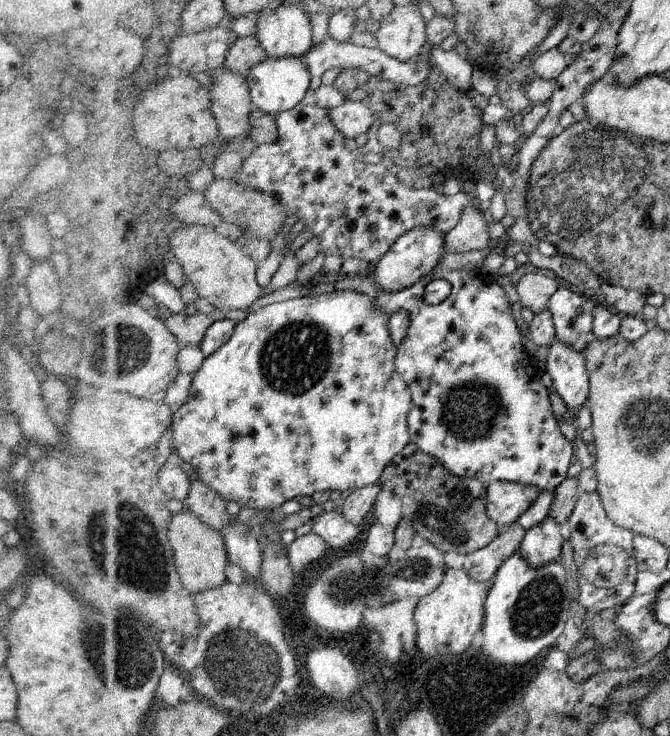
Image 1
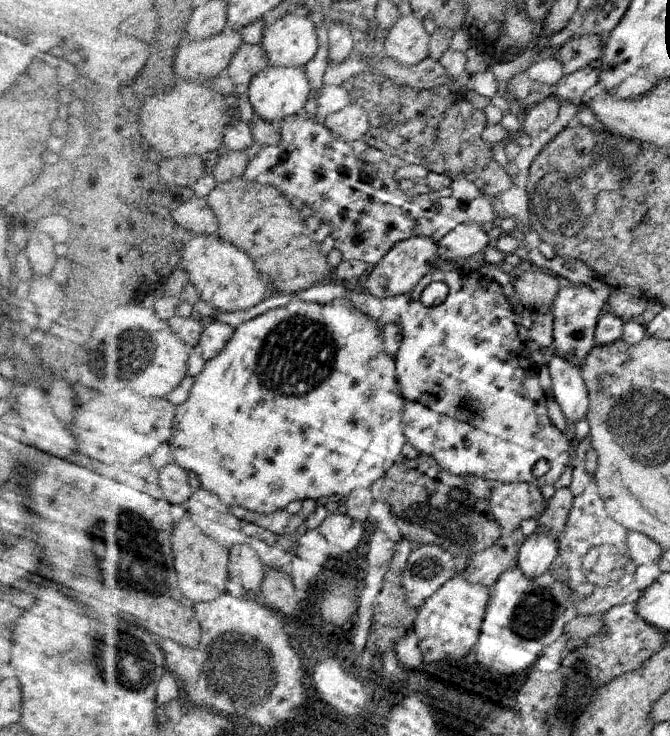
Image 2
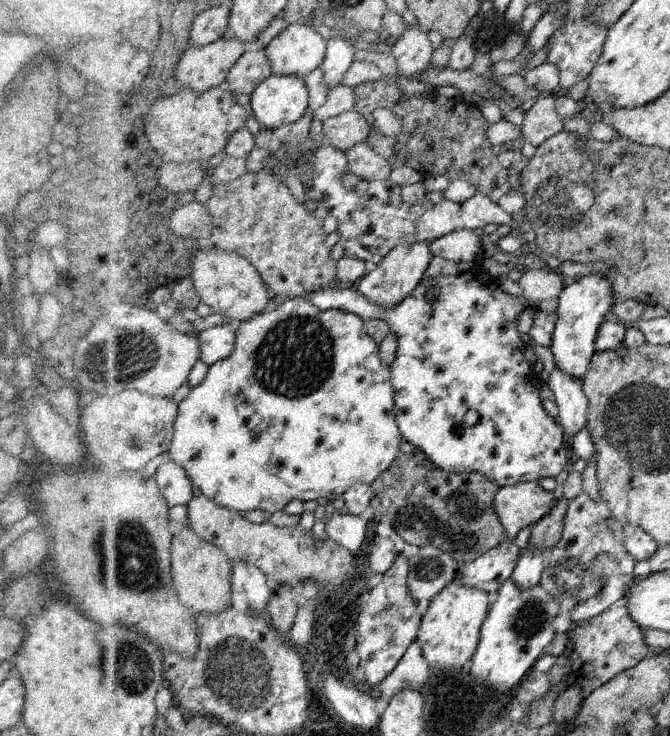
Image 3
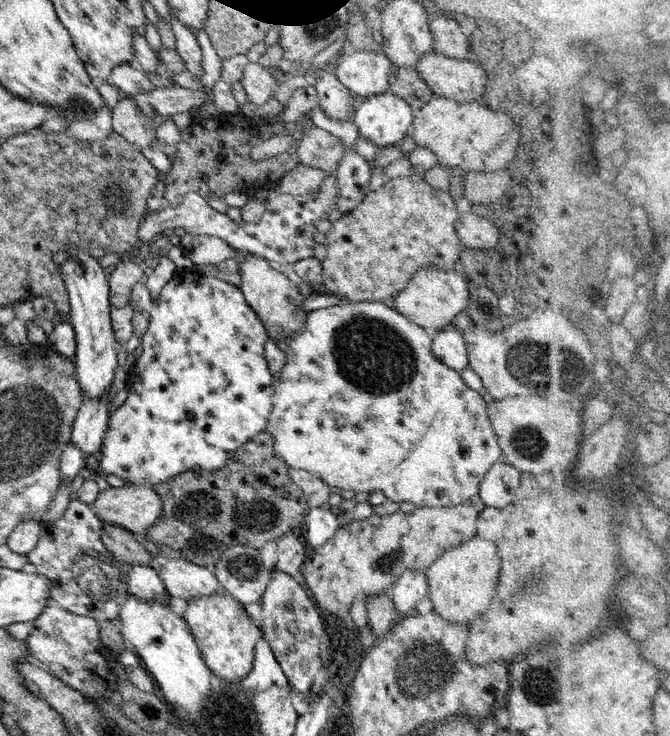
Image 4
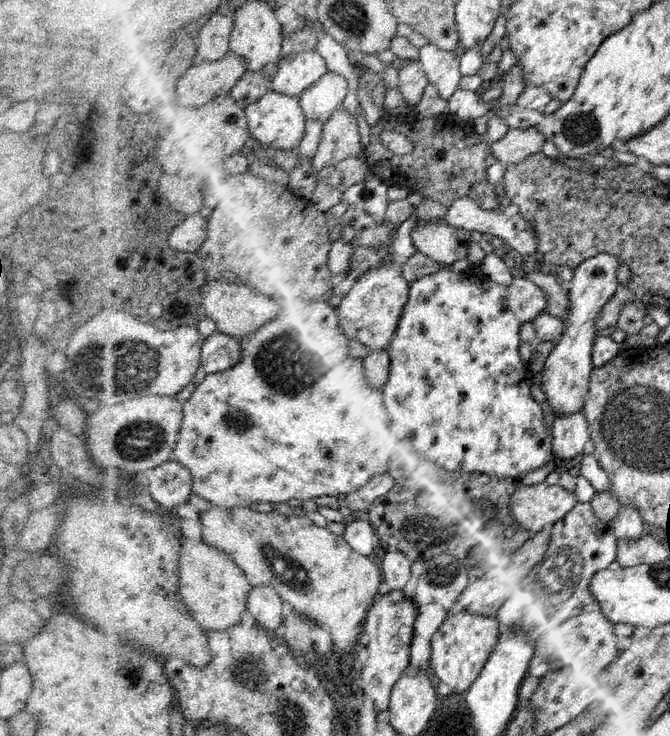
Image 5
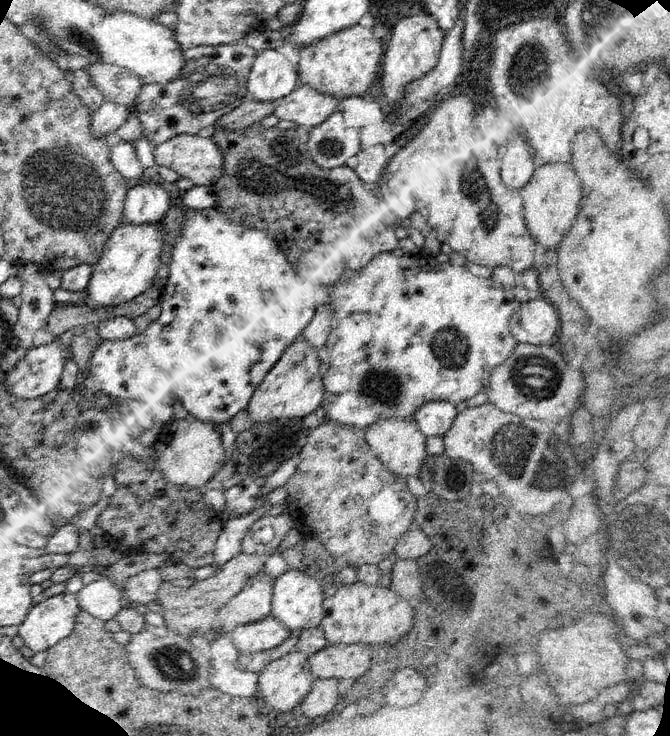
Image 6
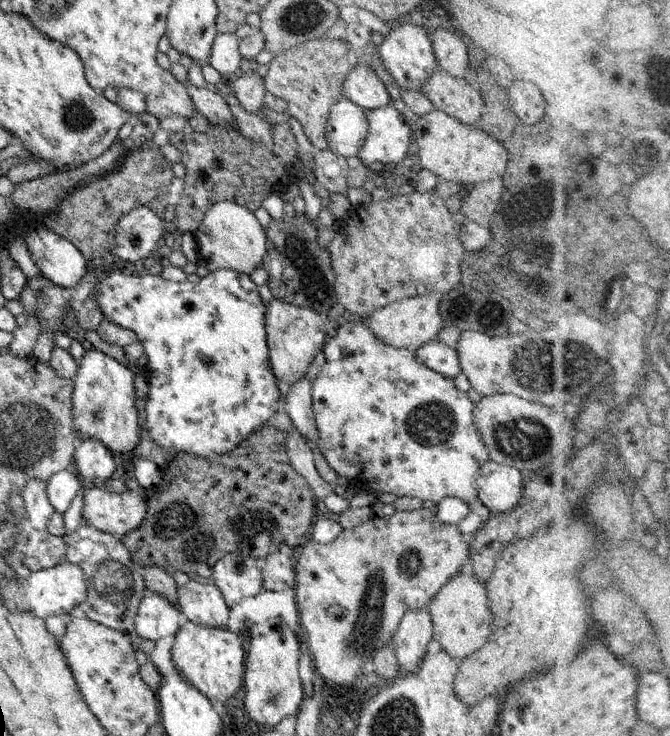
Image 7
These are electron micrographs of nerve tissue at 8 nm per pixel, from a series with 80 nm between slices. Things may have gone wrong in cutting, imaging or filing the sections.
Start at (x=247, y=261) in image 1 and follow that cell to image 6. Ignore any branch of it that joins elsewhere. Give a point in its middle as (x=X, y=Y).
(x=397, y=443)

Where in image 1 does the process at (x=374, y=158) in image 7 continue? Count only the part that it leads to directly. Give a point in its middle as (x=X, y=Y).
(x=278, y=86)

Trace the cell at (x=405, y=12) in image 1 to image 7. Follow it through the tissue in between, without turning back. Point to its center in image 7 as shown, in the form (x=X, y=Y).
(x=246, y=87)

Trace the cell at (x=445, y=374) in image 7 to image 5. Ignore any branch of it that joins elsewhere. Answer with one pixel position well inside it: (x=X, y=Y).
(x=222, y=352)

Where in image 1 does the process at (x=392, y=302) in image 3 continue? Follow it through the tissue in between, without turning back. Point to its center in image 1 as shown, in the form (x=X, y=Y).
(x=418, y=253)

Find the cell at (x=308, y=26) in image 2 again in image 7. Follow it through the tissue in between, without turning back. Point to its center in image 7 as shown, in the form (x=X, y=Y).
(x=360, y=87)

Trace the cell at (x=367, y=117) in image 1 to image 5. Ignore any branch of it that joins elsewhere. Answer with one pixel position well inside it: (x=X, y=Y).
(x=341, y=138)

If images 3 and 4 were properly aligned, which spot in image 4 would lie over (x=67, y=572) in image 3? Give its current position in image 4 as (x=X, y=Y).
(x=607, y=584)

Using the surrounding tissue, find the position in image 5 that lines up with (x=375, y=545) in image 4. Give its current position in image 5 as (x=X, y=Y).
(x=303, y=552)

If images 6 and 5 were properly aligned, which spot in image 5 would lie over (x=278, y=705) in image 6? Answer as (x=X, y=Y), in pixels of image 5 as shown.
(x=254, y=21)

